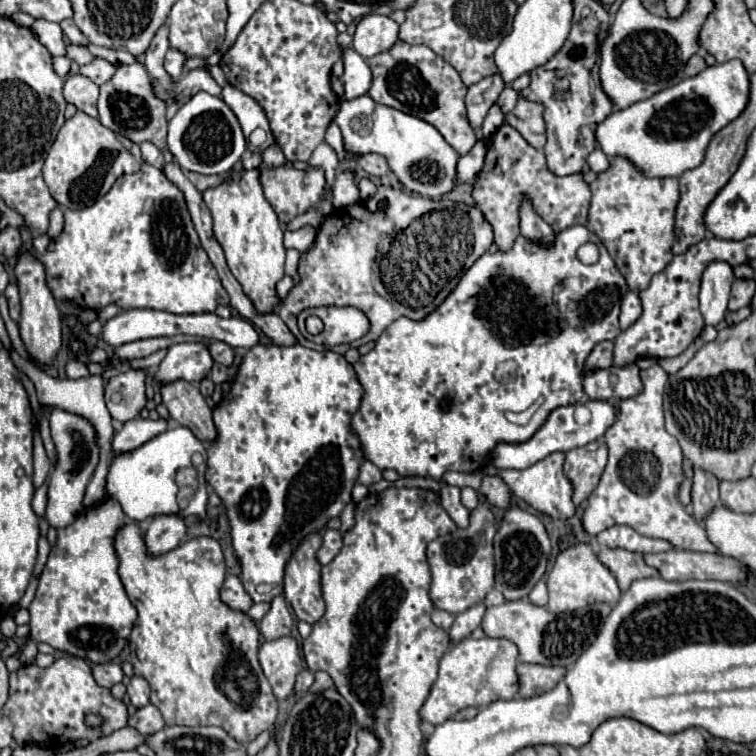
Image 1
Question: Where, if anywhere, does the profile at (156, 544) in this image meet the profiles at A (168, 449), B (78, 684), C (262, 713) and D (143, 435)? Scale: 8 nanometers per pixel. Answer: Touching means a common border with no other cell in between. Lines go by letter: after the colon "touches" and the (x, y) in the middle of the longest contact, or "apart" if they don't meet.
A: touches (169, 514)
B: apart
C: touches (161, 554)
D: apart

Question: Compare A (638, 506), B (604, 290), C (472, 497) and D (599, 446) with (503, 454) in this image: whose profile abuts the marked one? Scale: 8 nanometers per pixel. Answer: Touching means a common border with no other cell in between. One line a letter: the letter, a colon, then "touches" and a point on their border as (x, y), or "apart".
A: touches (614, 421)
B: touches (532, 435)
C: apart
D: touches (585, 444)

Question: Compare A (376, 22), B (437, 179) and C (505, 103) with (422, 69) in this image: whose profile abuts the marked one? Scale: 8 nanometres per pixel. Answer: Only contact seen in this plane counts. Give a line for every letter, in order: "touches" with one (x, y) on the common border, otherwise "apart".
A: touches (383, 52)
B: touches (418, 118)
C: apart

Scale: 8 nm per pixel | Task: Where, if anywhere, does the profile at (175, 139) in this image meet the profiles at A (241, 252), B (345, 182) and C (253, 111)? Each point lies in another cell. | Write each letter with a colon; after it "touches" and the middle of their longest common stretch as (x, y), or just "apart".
A: touches (230, 171)
B: apart
C: touches (234, 114)

